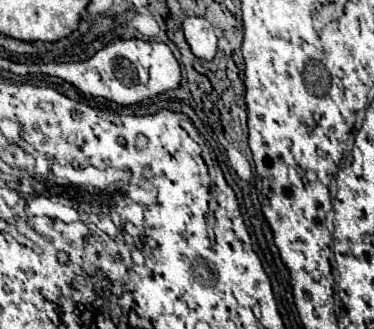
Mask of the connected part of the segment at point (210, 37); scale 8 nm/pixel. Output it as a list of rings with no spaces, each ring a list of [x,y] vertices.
[[[185,18],[183,20],[185,40],[191,46],[191,52],[201,60],[211,60],[217,52],[217,36],[215,28],[205,18]]]

